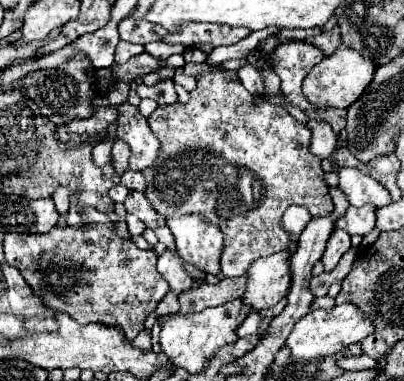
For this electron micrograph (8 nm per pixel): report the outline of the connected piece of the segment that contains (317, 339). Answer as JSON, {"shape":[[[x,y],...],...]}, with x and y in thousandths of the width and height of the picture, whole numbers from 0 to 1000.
{"shape":[[[844,798],[824,803],[819,814],[770,814],[755,835],[745,835],[725,871],[710,887],[710,908],[720,919],[725,945],[775,945],[790,934],[824,934],[829,924],[859,913],[864,903],[894,898],[913,877],[923,877],[923,845],[879,803],[879,798]]]}

